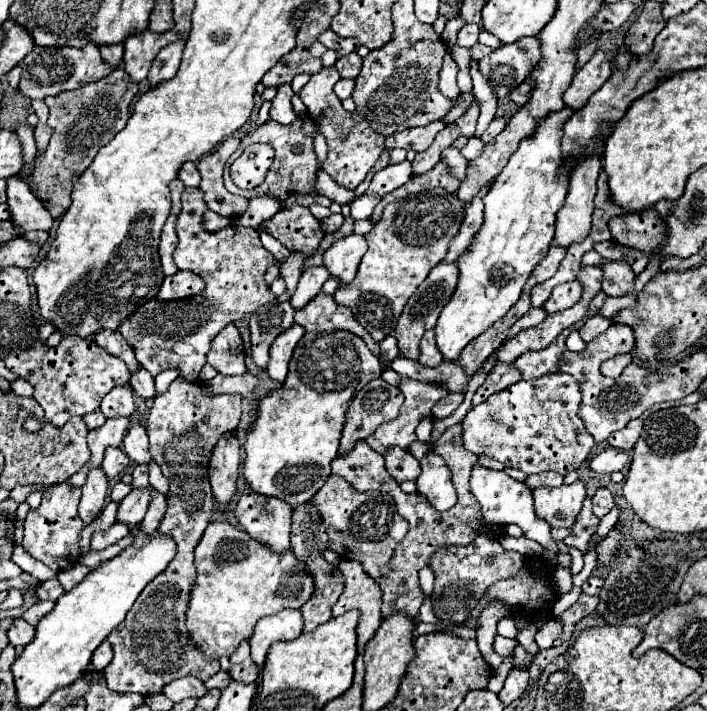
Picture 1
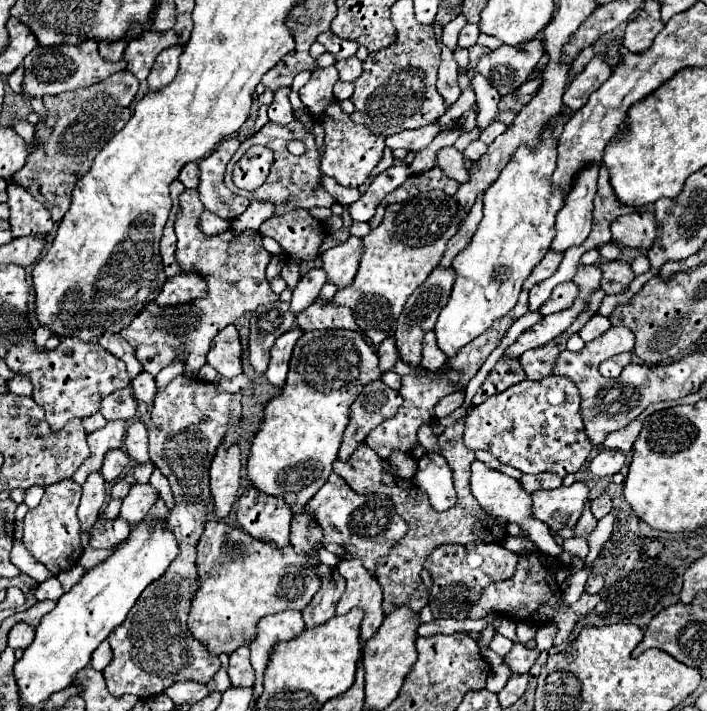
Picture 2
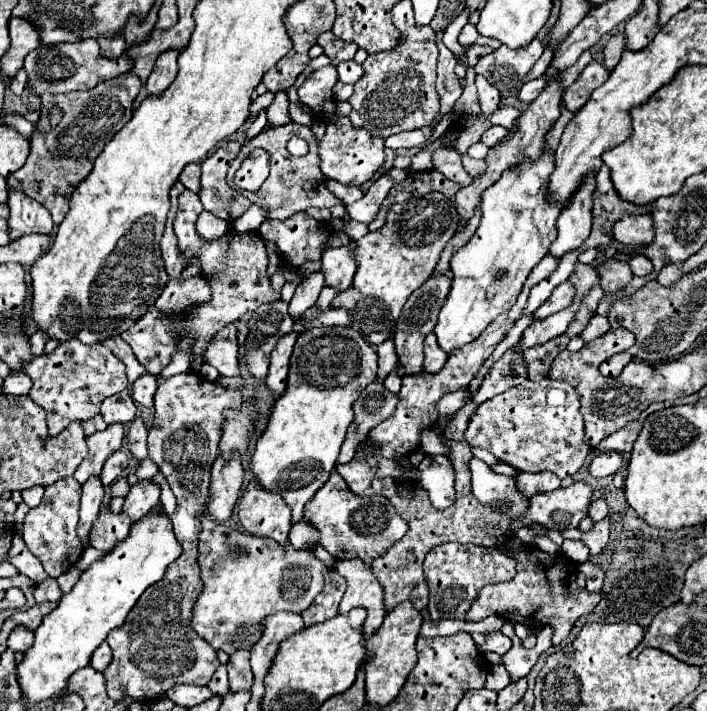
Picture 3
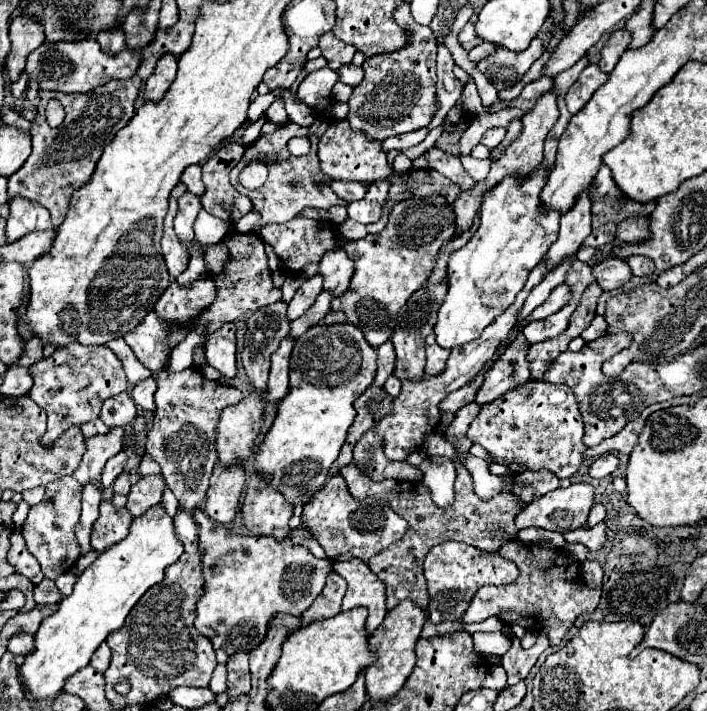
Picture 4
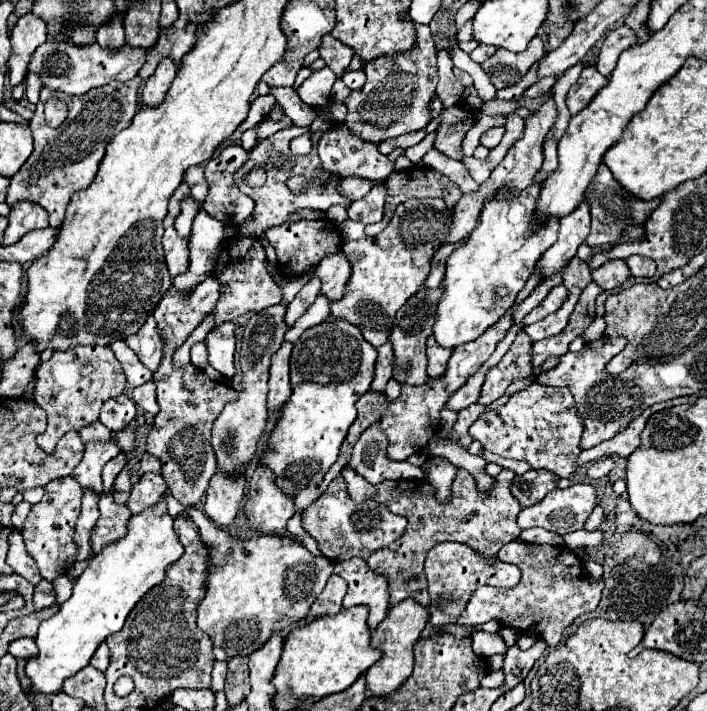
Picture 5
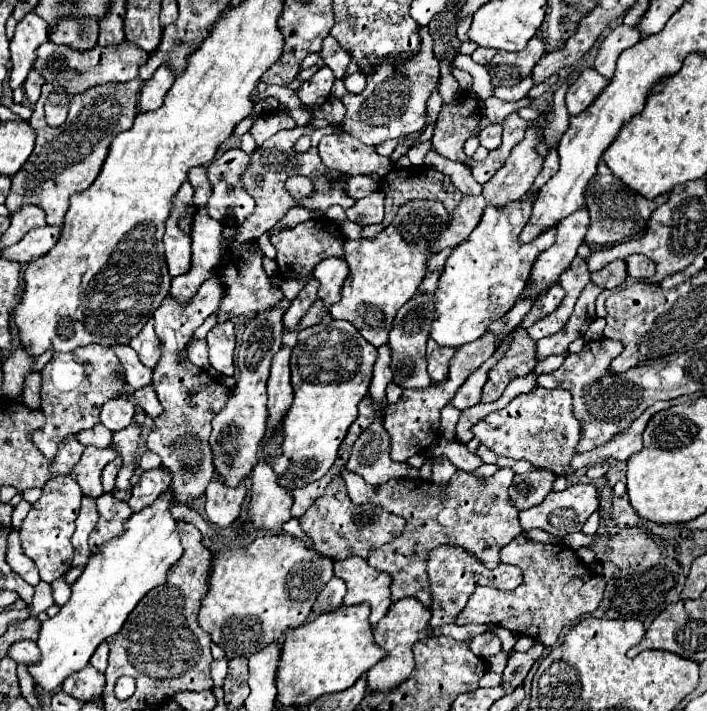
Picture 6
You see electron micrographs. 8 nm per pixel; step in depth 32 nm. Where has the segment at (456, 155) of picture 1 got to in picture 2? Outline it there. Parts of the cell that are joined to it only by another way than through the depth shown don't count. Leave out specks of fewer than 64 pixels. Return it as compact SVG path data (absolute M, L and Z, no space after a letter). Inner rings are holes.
M448 146L448 148L442 148L438 152L438 160L436 164L454 180L458 182L466 182L468 180L468 170L464 168L464 156L454 148L454 146Z

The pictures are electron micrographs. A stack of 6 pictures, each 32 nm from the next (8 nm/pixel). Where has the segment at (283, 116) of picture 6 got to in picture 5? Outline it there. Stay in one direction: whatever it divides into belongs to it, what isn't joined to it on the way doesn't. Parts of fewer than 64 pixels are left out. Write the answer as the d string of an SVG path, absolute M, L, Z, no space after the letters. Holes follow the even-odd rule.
M284 116L282 120L270 120L270 118L264 118L260 124L258 124L258 140L264 140L268 136L272 136L274 132L278 132L280 128L288 128L292 126L292 120L288 116Z

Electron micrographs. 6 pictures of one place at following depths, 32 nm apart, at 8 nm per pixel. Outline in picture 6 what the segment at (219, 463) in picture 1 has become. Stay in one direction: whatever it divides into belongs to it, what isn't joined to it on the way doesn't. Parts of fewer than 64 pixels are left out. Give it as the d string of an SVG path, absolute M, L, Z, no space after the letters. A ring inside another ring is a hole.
M214 476L206 488L206 506L204 506L206 518L220 530L230 526L238 518L244 498L246 498L244 484L228 488L228 484L220 484L220 480L216 480Z

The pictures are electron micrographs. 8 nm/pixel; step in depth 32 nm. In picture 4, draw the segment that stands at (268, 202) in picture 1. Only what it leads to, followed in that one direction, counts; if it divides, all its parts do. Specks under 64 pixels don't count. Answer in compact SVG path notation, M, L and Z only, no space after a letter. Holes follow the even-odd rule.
M252 208L246 216L242 216L236 224L234 224L234 228L236 228L236 232L250 232L256 224L260 222L260 212L256 212L256 208Z

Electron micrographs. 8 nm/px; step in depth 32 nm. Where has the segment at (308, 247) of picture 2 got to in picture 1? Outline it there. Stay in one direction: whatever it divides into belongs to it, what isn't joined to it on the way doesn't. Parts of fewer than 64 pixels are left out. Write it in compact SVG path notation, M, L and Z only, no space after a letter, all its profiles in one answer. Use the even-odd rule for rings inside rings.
M292 204L292 208L282 208L276 216L262 224L262 230L270 232L288 250L300 250L312 256L324 238L320 222L312 216L306 206Z

